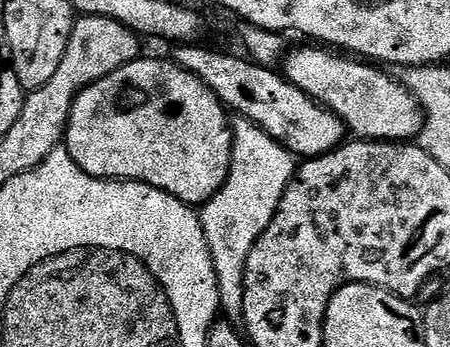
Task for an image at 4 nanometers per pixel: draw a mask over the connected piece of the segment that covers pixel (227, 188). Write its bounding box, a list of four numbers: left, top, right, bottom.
[199,117,298,329]

